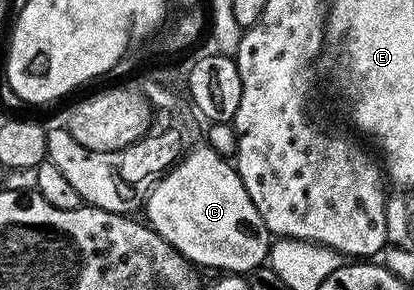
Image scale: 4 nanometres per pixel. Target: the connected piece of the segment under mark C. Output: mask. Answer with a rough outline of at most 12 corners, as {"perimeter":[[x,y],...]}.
{"perimeter":[[195,148],[145,197],[192,265],[246,274],[273,237],[234,163]]}

